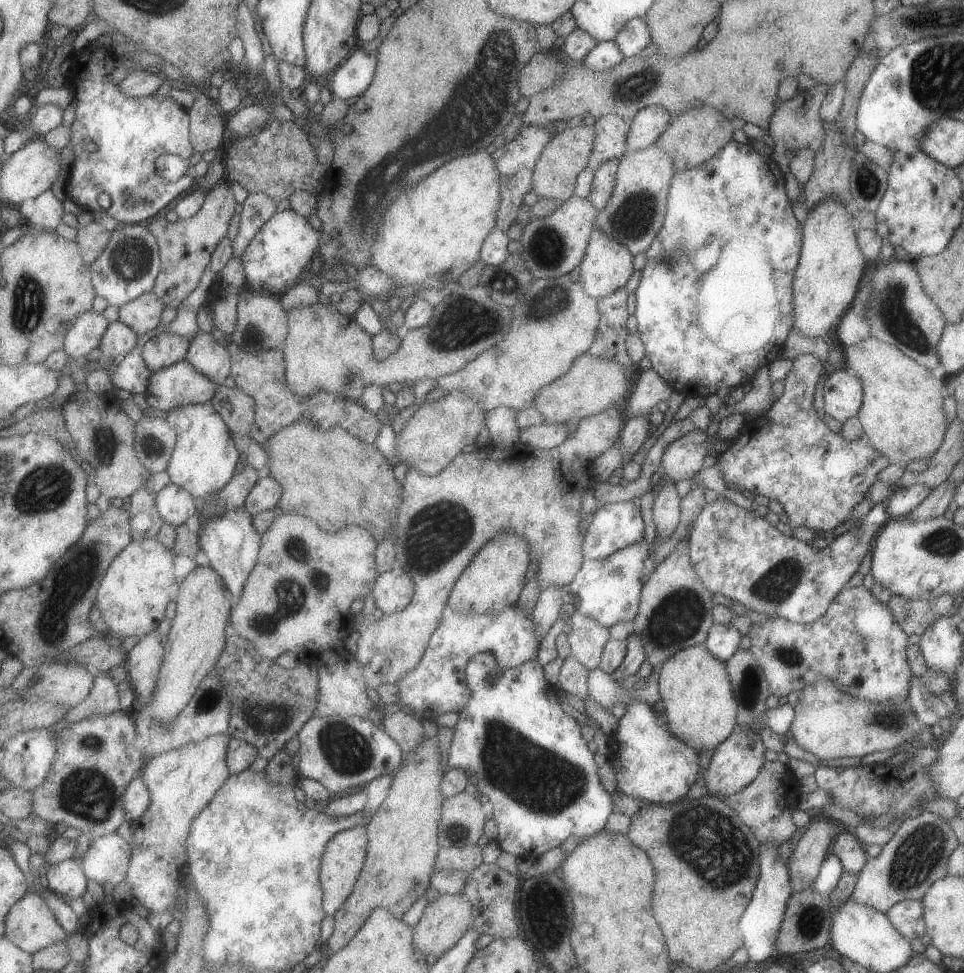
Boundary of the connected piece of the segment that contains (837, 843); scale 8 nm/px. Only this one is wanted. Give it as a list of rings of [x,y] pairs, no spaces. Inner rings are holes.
[[[843,832],[832,840],[830,850],[837,855],[841,866],[850,873],[859,874],[868,856],[856,837]]]

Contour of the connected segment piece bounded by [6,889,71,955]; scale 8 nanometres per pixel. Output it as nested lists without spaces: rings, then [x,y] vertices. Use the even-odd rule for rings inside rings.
[[[38,889],[28,893],[9,911],[6,935],[19,948],[34,955],[41,949],[65,943],[69,934]]]

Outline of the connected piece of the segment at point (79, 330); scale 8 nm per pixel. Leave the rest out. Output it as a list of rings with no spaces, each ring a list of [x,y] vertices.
[[[89,311],[81,315],[66,336],[66,351],[83,361],[89,352],[100,348],[110,324],[102,313]]]

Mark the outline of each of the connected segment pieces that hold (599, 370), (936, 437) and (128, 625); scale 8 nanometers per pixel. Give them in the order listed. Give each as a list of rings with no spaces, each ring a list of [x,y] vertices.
[[[585,352],[575,360],[571,370],[565,376],[539,391],[535,408],[539,410],[545,422],[573,423],[596,415],[607,407],[621,406],[631,391],[632,384],[618,362]]]
[[[867,337],[854,345],[844,346],[842,353],[846,368],[853,371],[862,382],[862,403],[857,415],[862,433],[867,436],[871,446],[886,456],[889,462],[899,462],[903,465],[909,460],[931,458],[941,446],[947,428],[942,401],[946,390],[942,379],[933,377],[928,368],[917,364],[894,346],[873,337]]]
[[[158,538],[134,541],[113,561],[105,575],[98,592],[97,606],[103,613],[105,622],[109,625],[109,635],[128,637],[145,637],[153,634],[159,624],[167,618],[167,606],[177,595],[179,578],[175,577],[175,550],[171,550]]]

